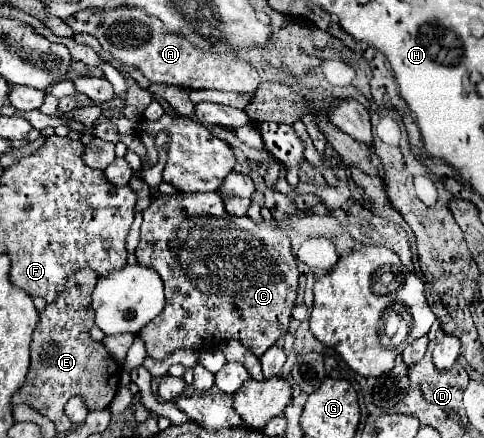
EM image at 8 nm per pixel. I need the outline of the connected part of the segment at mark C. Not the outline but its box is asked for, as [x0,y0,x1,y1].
[135,192,299,360]

